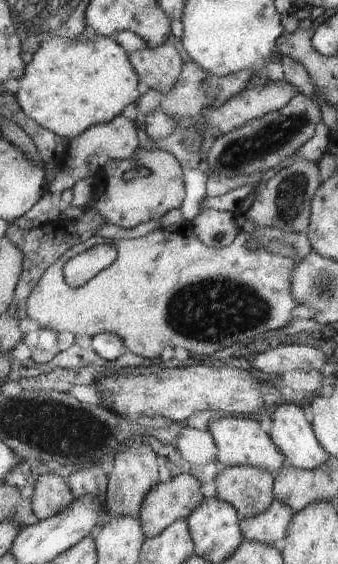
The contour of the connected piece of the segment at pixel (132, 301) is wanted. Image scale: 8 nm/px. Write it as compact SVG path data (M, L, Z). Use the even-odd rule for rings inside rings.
M174 224L173 226L167 226L167 228L160 228L155 231L148 233L145 236L135 238L135 239L111 239L105 238L102 236L97 236L97 238L88 237L86 241L83 241L81 244L73 245L71 248L67 249L49 268L43 273L43 276L39 278L37 284L35 284L35 288L33 288L33 292L31 296L29 296L26 302L26 313L31 320L35 320L37 324L41 327L41 329L51 329L55 332L71 332L74 336L79 336L79 334L89 334L89 336L97 336L97 334L101 334L103 332L110 332L113 334L117 334L123 342L126 344L127 350L131 351L133 354L137 356L153 359L156 362L159 362L161 354L163 354L163 350L165 348L175 348L181 347L185 350L188 350L190 354L193 354L197 358L210 358L214 352L217 350L221 350L222 348L227 348L227 346L233 346L233 344L239 344L239 342L243 342L243 340L251 340L251 338L255 338L255 336L261 336L261 332L269 332L269 330L277 330L277 328L283 328L283 326L287 326L291 320L293 320L293 310L299 306L299 302L291 296L291 272L293 272L293 268L295 268L295 262L300 259L302 256L307 256L307 254L313 250L310 245L309 239L306 234L295 234L290 232L283 232L282 230L277 230L277 228L259 228L253 236L249 236L249 234L245 234L244 232L239 231L233 244L226 246L225 248L214 249L209 248L209 246L205 246L197 236L192 232L191 225L187 226L187 224L182 224L177 226ZM273 240L279 240L279 242L285 242L285 244L289 244L291 248L295 248L295 252L297 252L296 256L293 258L285 258L285 256L281 256L281 254L271 254L269 250L267 250L267 244L269 242L273 242ZM94 243L98 244L114 244L117 250L117 258L115 262L109 268L105 268L87 282L87 284L83 284L80 287L70 287L64 282L64 274L62 272L62 268L64 262L73 258L73 256L77 256L81 252L85 250L89 250L93 246Z

